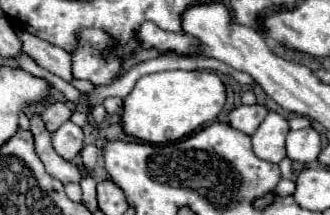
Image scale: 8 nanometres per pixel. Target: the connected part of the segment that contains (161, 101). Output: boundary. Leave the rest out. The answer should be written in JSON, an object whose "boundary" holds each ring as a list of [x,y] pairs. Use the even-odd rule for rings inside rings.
{"boundary":[[[171,70],[141,76],[129,96],[123,98],[123,132],[149,144],[167,144],[189,136],[207,122],[213,122],[225,104],[225,86],[213,72]]]}

